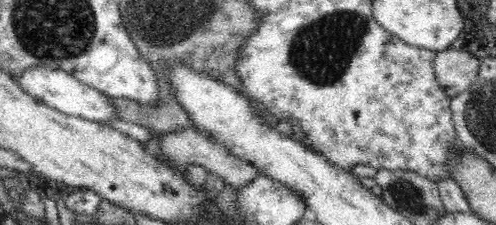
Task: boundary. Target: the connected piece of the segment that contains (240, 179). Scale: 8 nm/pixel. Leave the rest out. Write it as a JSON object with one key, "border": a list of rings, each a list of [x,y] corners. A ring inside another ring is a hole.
{"border":[[[179,129],[179,131],[173,131],[173,133],[159,135],[159,137],[159,156],[163,160],[167,160],[171,166],[194,164],[203,166],[208,172],[223,177],[226,184],[235,188],[247,185],[250,181],[255,180],[256,177],[261,176],[255,166],[235,158],[218,141],[213,141],[194,129]]]}

